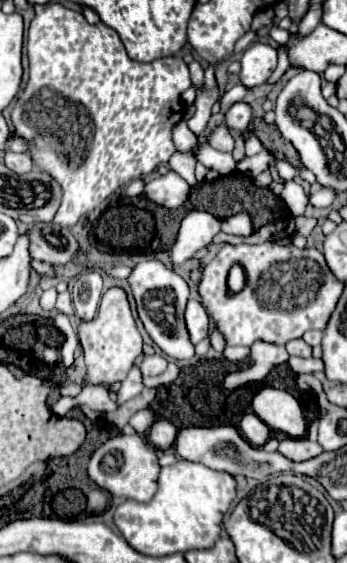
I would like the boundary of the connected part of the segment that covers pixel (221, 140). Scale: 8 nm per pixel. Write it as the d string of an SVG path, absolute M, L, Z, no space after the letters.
M220 123L220 127L216 127L216 131L212 131L212 135L208 135L208 145L218 151L232 151L234 137L232 137L230 129L224 123Z

